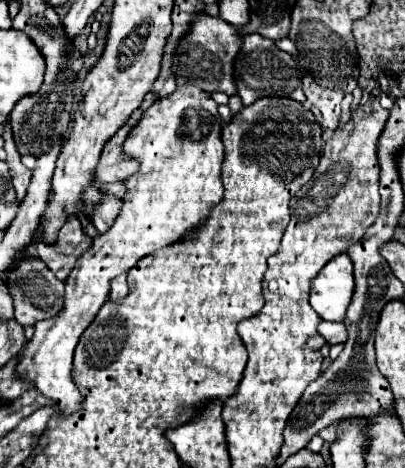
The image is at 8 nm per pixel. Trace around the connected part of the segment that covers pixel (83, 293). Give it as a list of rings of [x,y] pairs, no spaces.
[[[179,86],[175,92],[167,96],[159,96],[149,108],[143,110],[139,124],[131,130],[129,138],[123,144],[123,150],[129,158],[141,164],[139,172],[125,180],[127,194],[123,196],[121,214],[115,220],[113,228],[105,234],[97,234],[91,248],[79,258],[79,266],[71,270],[65,282],[65,308],[53,320],[41,320],[35,324],[33,340],[21,352],[21,364],[17,374],[31,382],[41,394],[53,398],[57,410],[63,414],[73,414],[81,406],[81,394],[71,380],[73,370],[73,350],[85,332],[85,328],[95,320],[99,308],[109,298],[111,280],[123,272],[129,272],[143,256],[185,240],[191,232],[199,230],[207,218],[209,210],[223,198],[223,184],[221,184],[221,164],[223,164],[223,146],[221,146],[221,116],[217,112],[217,104],[211,94],[205,94],[199,86]]]

